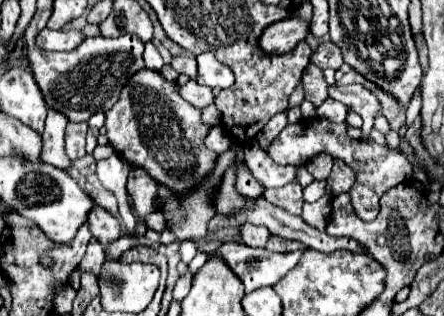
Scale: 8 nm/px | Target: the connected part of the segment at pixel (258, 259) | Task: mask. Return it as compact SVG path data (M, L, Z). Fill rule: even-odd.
M223 243L217 251L211 253L229 265L229 269L243 281L245 293L251 293L259 287L273 287L287 271L291 271L301 253L271 253L267 249L251 249L243 243Z

